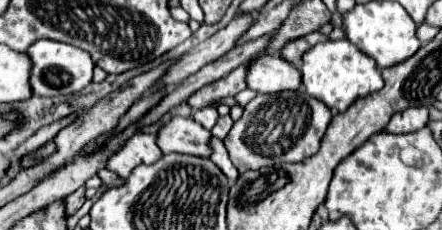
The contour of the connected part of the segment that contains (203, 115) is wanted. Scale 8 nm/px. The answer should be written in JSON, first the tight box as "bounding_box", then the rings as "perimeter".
{"bounding_box":[192,106,218,130],"perimeter":[[[208,106],[208,108],[196,110],[196,112],[192,114],[192,118],[194,118],[198,124],[202,124],[206,130],[212,130],[212,126],[214,126],[216,120],[218,120],[218,112],[216,112],[216,108]]]}

